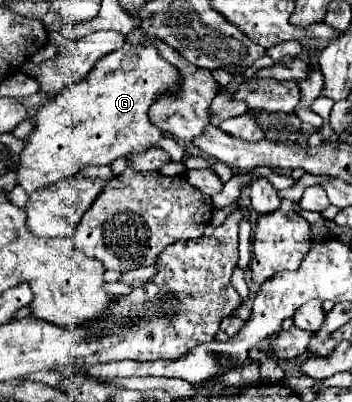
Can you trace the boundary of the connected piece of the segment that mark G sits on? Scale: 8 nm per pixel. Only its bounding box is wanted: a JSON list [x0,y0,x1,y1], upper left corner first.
[16,43,176,195]

